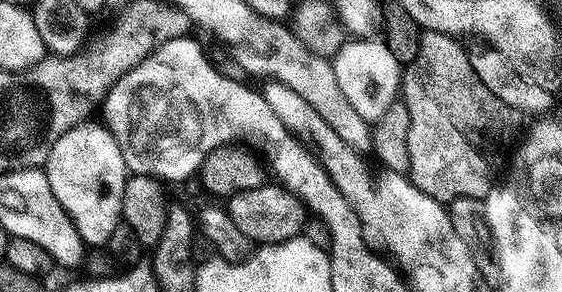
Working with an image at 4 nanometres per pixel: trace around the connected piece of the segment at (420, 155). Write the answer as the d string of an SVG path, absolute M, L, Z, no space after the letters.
M423 31L418 36L415 55L411 58L411 62L406 64L401 71L401 101L405 105L405 109L409 109L409 178L417 189L421 189L421 193L433 197L444 205L449 205L455 199L478 199L482 201L491 192L492 187L496 186L497 183L495 174L498 173L499 166L503 163L503 158L505 158L504 163L508 158L509 148L516 142L515 130L519 127L520 119L520 116L512 107L505 105L505 101L497 101L497 97L493 97L493 93L489 93L489 89L485 89L485 85L481 85L481 77L477 77L477 73L473 73L473 65L471 64L468 48L463 48L459 43L462 42L458 38L445 33Z

